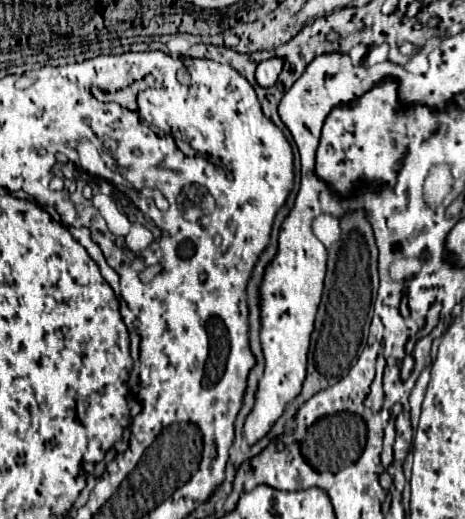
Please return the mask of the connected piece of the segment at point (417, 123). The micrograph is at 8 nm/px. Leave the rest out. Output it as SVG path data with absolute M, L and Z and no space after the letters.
M384 79L354 101L354 105L336 107L328 115L316 155L316 173L344 197L350 197L358 183L394 183L408 145L414 141L424 141L442 127L442 119L428 107L400 109L396 81Z

